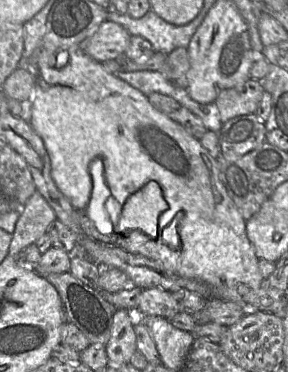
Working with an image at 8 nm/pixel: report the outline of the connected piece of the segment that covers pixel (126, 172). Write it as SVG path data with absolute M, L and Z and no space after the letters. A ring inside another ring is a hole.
M69 48L68 54L69 61L62 68L49 66L46 53L36 56L36 84L30 107L30 124L44 143L50 158L51 176L58 189L76 210L86 209L92 191L89 164L94 158L103 161L104 178L114 198L112 203L119 203L118 212L120 209L123 211L124 197L129 199L149 181L156 181L168 203L168 209L159 217L158 237L152 239L139 230L133 230L127 234L118 234L116 245L129 253L161 263L173 274L207 283L216 298L237 303L246 315L261 312L243 301L243 297L267 285L267 281L259 272L259 258L247 237L246 221L220 180L217 159L182 125L154 108L146 95L108 73L101 62L87 55L83 48ZM178 212L184 213L178 225L180 247L173 249L163 242L162 233Z

